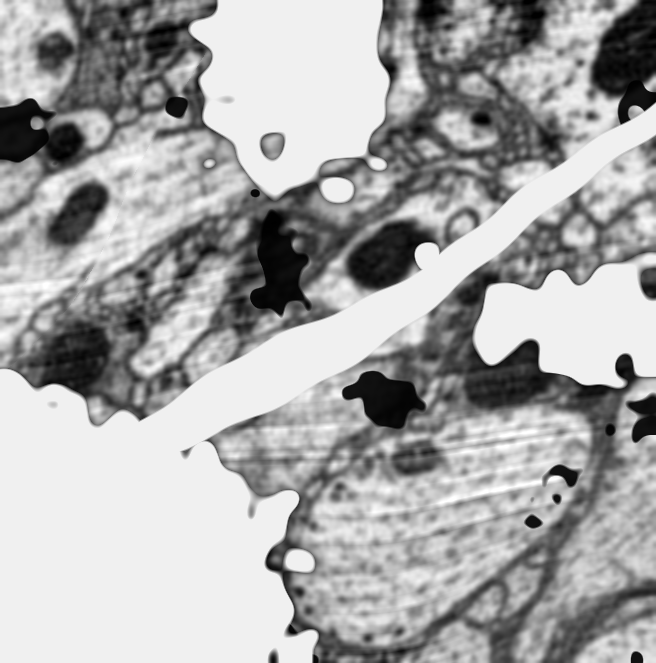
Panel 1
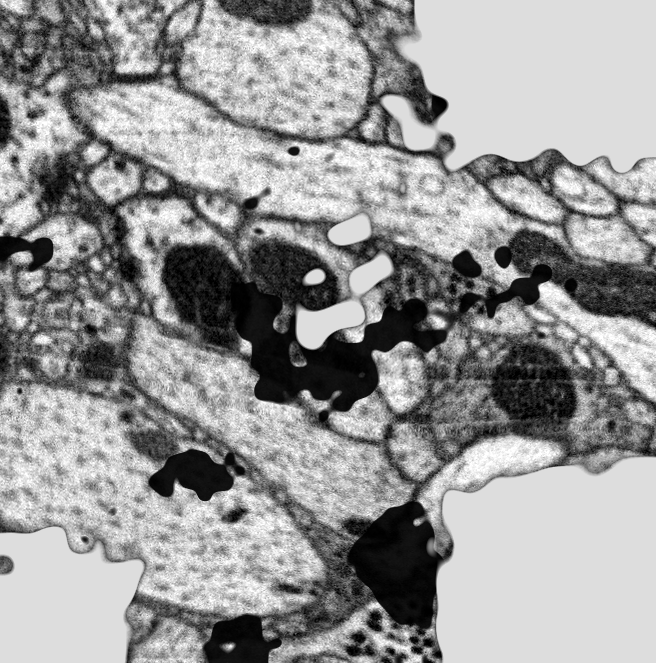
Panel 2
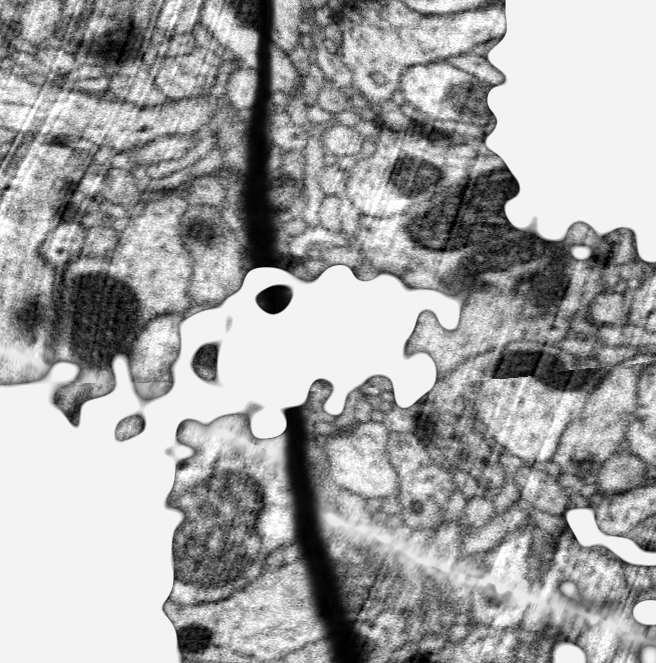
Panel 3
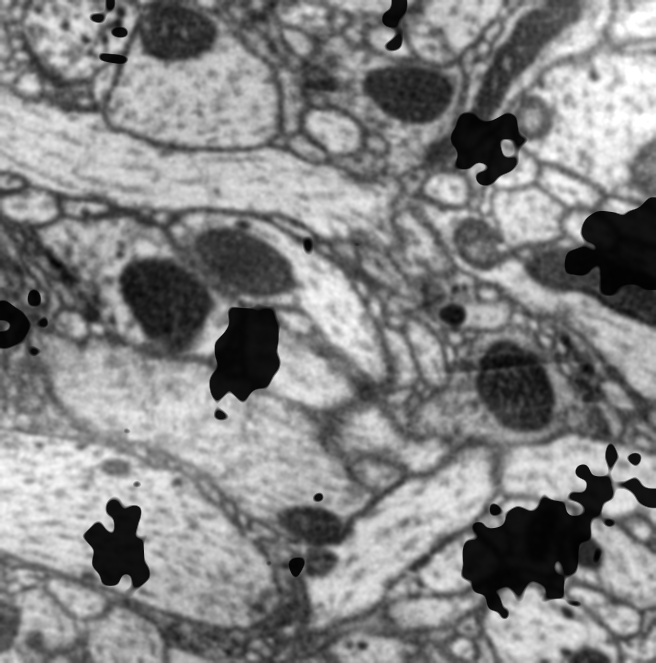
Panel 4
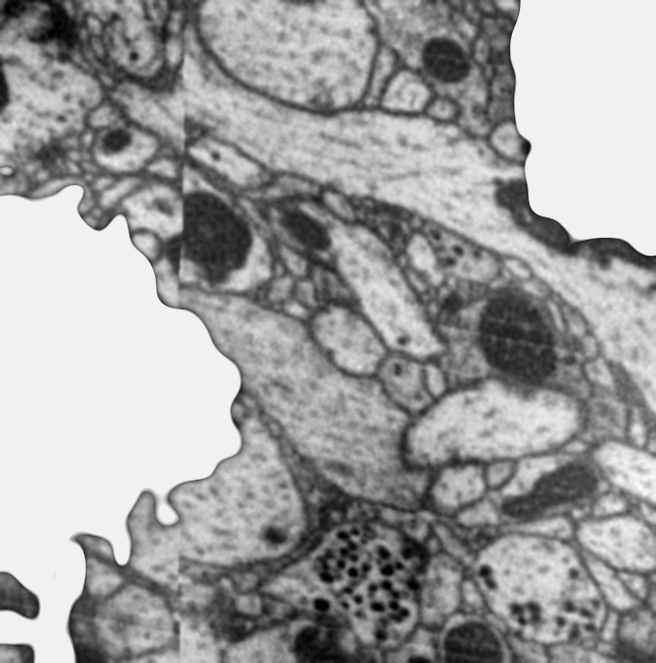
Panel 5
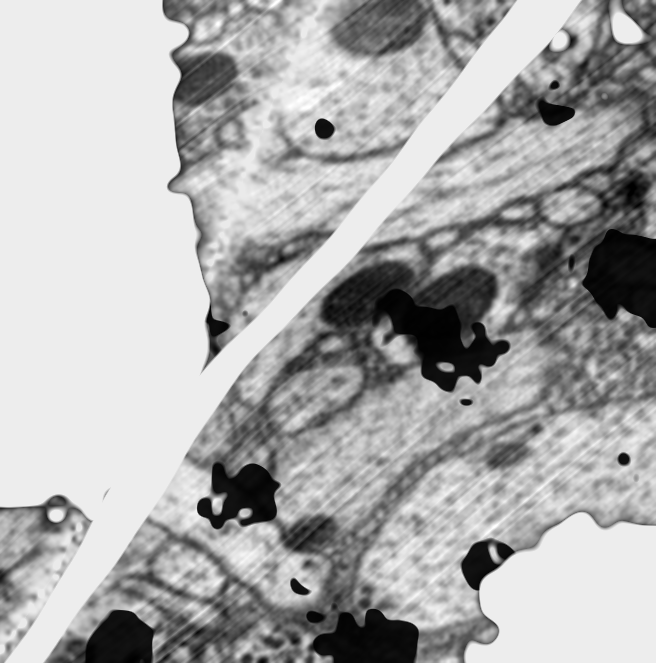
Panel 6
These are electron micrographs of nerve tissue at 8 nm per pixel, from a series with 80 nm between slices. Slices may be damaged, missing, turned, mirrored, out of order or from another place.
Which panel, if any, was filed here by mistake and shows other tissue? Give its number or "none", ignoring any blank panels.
3

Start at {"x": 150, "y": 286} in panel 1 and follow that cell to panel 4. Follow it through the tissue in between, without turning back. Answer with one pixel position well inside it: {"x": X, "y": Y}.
{"x": 428, "y": 349}

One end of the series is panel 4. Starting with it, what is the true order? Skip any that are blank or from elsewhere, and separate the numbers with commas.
4, 6, 2, 5, 1

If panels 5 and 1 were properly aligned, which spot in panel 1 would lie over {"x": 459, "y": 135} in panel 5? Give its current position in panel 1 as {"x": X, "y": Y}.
{"x": 146, "y": 121}

